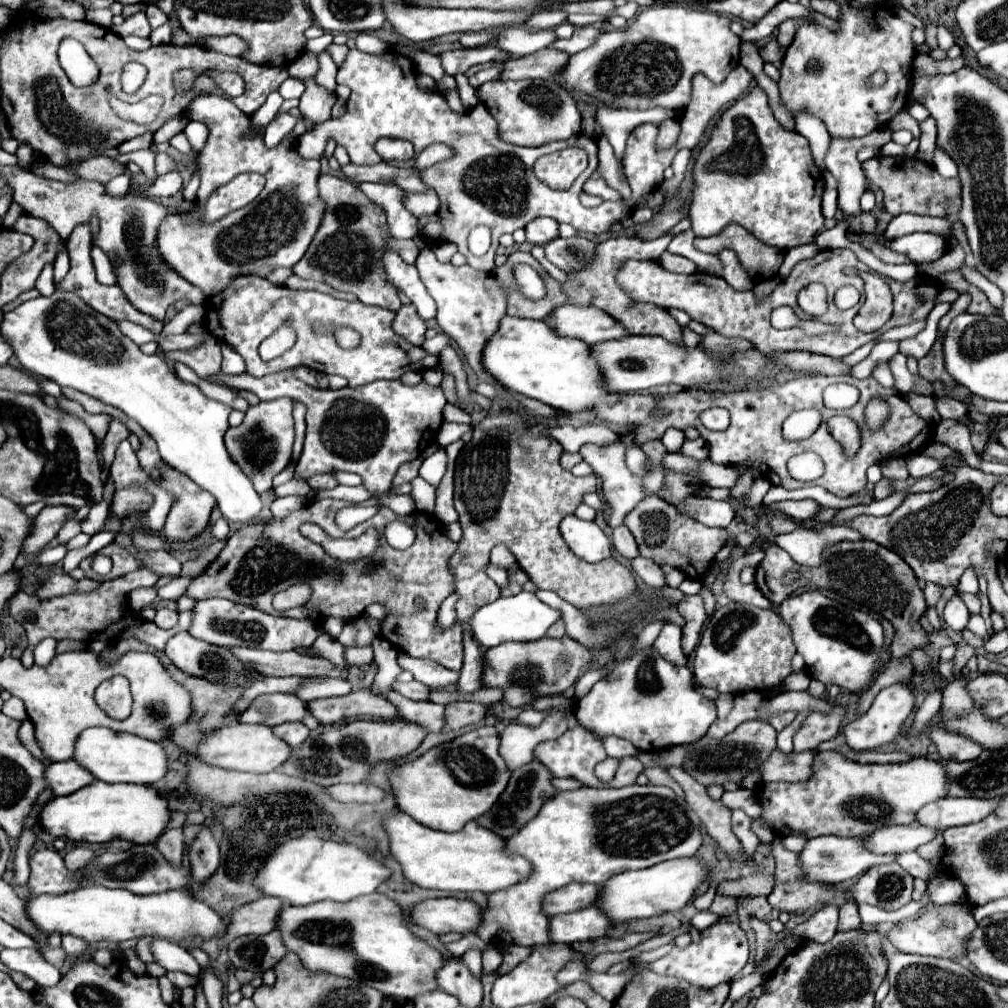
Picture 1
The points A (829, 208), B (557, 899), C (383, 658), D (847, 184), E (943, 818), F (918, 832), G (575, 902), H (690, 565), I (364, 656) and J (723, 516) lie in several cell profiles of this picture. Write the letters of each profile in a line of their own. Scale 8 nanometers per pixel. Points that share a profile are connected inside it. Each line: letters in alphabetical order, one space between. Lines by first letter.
A
B G
C
D
E
F
H
I
J

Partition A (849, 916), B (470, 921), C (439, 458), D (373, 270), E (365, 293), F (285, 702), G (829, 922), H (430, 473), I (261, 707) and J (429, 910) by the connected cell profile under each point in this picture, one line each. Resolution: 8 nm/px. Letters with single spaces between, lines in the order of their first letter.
A
B J
C H
D E
F I
G

